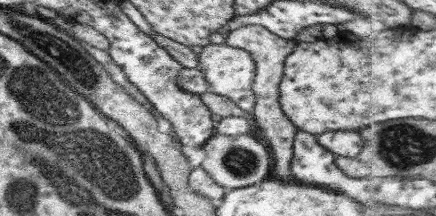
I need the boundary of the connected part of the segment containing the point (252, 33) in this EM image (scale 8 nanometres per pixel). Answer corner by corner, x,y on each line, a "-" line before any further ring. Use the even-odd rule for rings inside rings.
260,25
242,26
239,29
230,30
226,38
226,46
238,47
250,53
255,61
255,78
252,82
252,89
255,95
255,104
250,111
254,120
254,133
265,140
265,145
272,149
274,155
274,179
280,181
294,181
290,169
293,156
293,141
297,127
282,112
280,102
280,83
284,75
285,61
297,45
296,40
286,40
278,37
275,33
268,31

